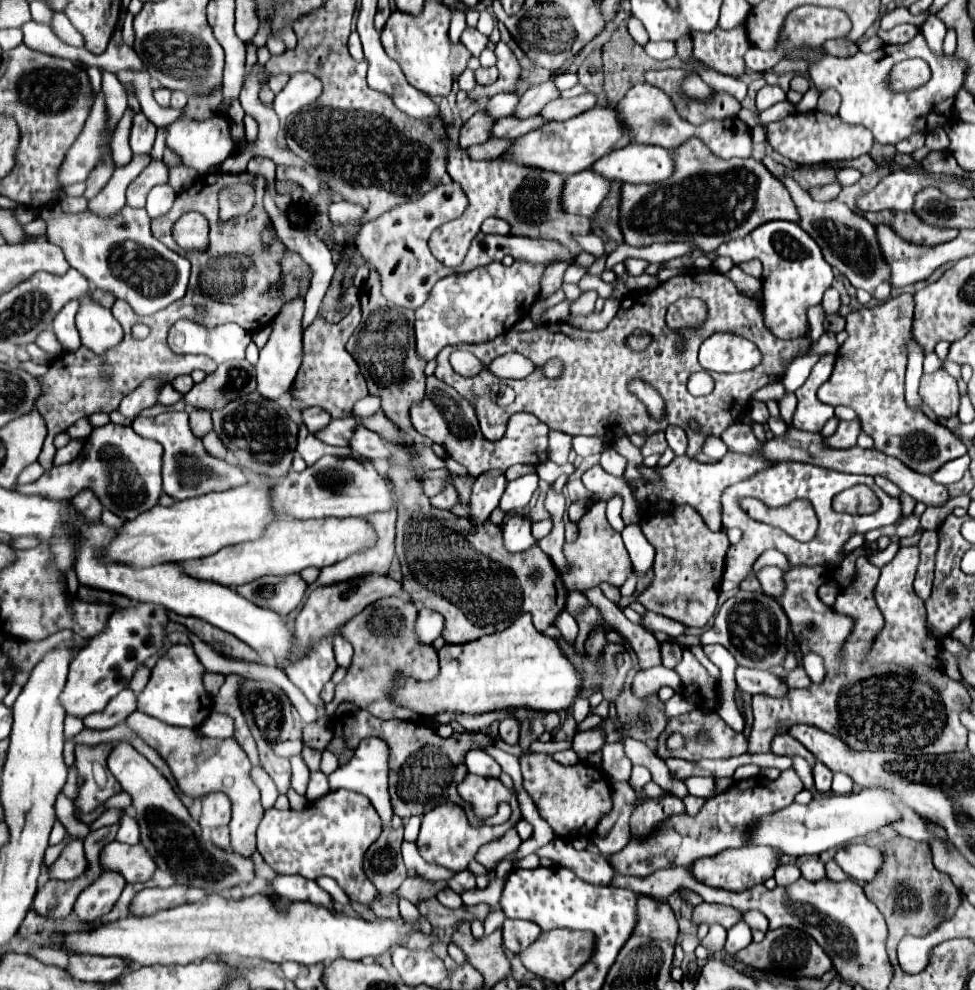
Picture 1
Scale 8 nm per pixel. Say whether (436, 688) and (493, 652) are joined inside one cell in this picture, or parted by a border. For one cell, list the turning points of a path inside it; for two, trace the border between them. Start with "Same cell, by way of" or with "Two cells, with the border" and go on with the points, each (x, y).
Same cell, by way of (472, 684)

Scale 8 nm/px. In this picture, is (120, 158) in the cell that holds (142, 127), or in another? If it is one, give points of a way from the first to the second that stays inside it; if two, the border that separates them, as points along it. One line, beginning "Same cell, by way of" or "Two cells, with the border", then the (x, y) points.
Two cells, with the border (134, 154), (130, 146), (130, 134), (132, 131), (132, 124), (135, 113)

